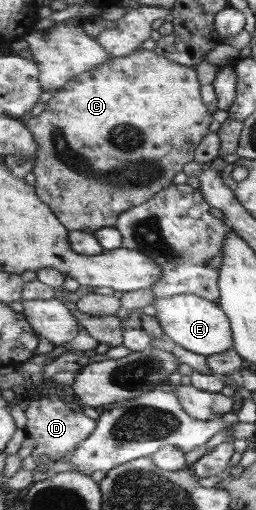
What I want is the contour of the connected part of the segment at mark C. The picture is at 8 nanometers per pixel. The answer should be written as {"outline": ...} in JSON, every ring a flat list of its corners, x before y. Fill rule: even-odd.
{"outline":[[140,49,130,54,130,56,124,56,124,58,111,56,106,64,102,64,102,66,98,66,98,68,84,74,74,76,45,104,44,112,25,120,26,125,32,131,38,143,37,164,33,171,36,178,34,185,37,188,38,196,50,206,54,214,60,219,60,222,70,231,82,231,94,235,97,230,115,227,122,213,144,204,155,194,160,193,161,190,172,186,174,176,179,172,183,172,185,167,190,162,193,162,196,148,200,146,204,136,210,134,210,124,214,122,212,112,203,102,202,87,203,85,195,67,182,66,182,64,172,62,172,60,158,55,156,50]]}

